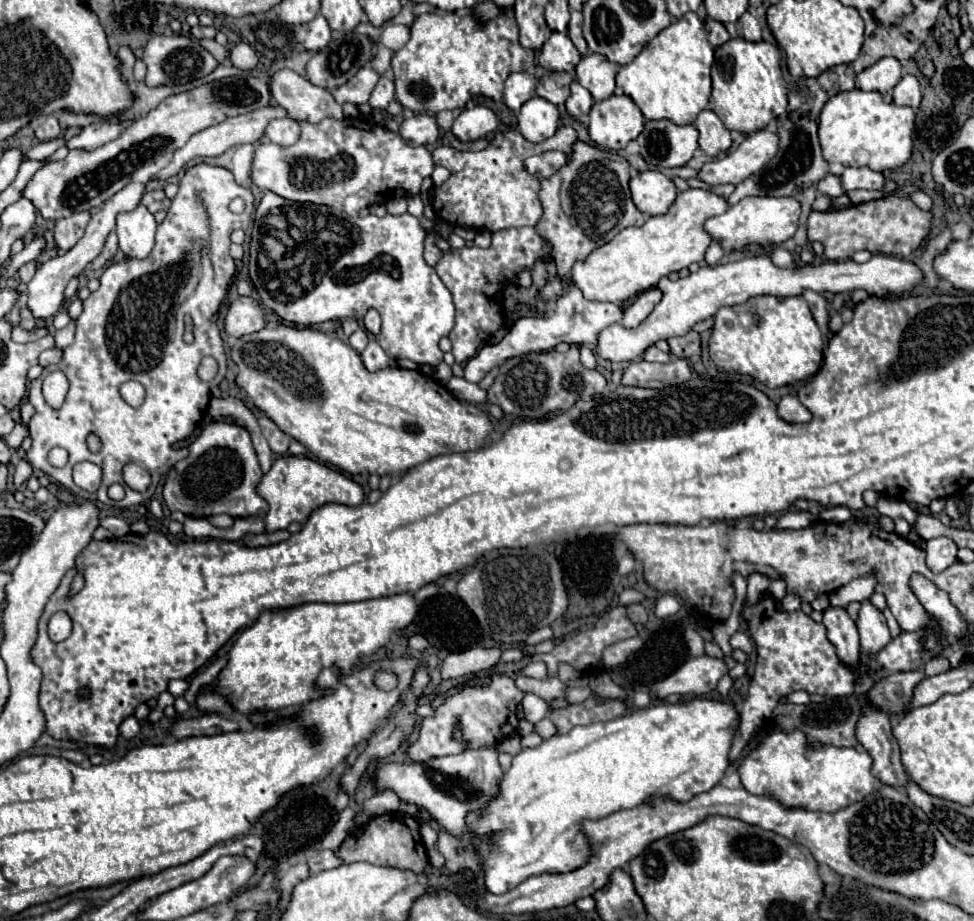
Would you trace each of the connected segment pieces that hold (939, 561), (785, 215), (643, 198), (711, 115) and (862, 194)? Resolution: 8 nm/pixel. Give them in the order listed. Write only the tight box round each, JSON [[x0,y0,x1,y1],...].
[[927,538,957,572],[705,196,801,252],[629,170,677,216],[695,110,731,156],[846,189,891,204]]

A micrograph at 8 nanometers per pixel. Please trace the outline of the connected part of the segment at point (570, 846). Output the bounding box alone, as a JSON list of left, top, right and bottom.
[465,698,739,894]

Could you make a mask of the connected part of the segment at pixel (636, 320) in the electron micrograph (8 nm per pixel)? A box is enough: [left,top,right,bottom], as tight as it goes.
[621,288,663,328]

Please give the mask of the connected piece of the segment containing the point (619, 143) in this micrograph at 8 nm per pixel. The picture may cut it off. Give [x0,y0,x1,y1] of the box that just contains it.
[589,94,645,150]

